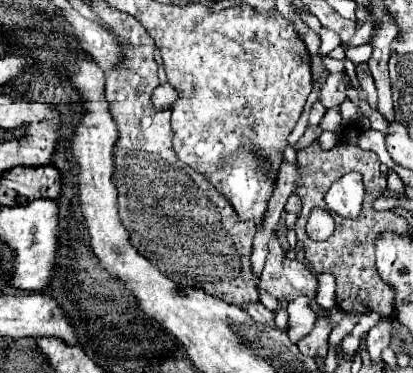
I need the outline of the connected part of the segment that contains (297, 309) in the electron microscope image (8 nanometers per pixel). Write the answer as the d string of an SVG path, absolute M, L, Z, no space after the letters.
M296 297L288 303L288 313L290 313L290 329L288 329L288 337L298 343L304 335L308 335L314 327L316 321L316 313L312 313L314 309L310 307L310 299L308 297Z

